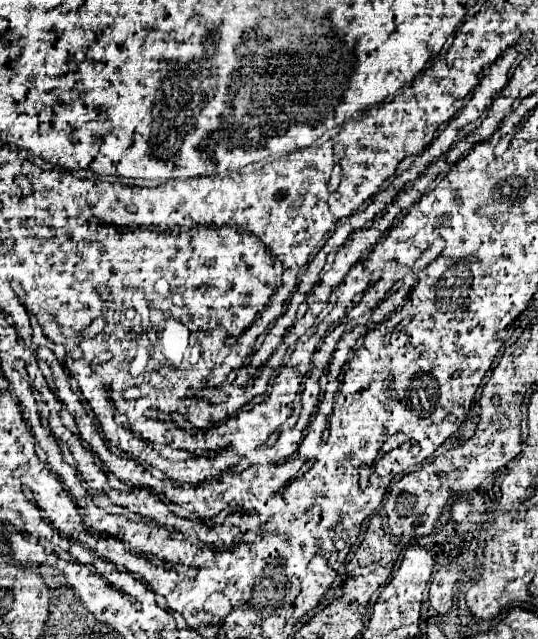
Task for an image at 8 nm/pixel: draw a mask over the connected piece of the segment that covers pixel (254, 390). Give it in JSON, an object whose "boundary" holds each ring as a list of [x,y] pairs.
{"boundary":[[[259,376],[254,380],[254,384],[250,387],[249,391],[247,391],[247,402],[249,401],[249,399],[251,400],[254,396],[263,395],[266,392],[268,387],[268,378],[267,380],[264,379],[266,378]]]}

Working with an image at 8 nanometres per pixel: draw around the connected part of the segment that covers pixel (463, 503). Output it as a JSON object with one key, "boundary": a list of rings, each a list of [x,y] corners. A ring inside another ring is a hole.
{"boundary":[[[467,498],[455,500],[453,506],[451,506],[451,516],[453,516],[453,520],[455,520],[455,522],[463,522],[463,520],[467,518],[467,514],[469,514],[469,502],[467,502]]]}

